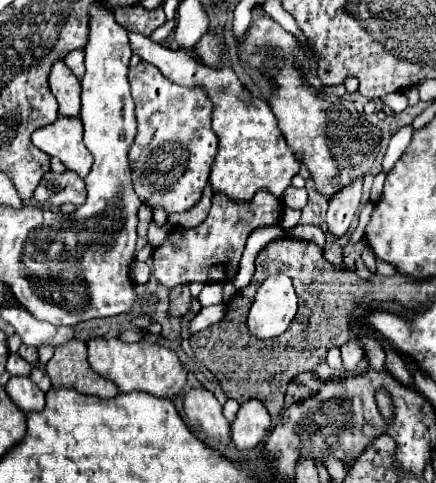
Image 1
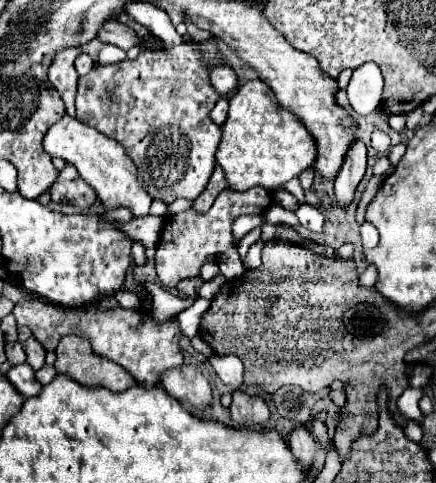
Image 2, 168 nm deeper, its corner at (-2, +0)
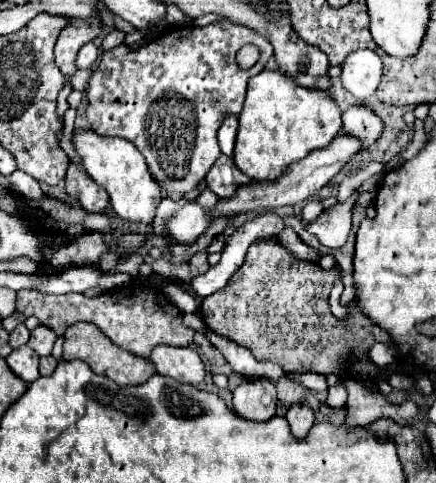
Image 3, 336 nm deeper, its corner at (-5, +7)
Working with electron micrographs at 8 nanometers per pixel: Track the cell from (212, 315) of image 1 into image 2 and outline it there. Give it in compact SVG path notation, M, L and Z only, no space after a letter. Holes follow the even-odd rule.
M198 298L190 308L182 310L182 312L178 314L178 322L180 322L180 332L182 332L182 336L186 336L188 340L192 340L192 338L198 334L202 316L206 314L208 308L210 308L210 300Z

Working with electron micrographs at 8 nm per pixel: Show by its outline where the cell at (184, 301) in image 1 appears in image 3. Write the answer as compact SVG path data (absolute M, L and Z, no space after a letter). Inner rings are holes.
M197 251L195 253L195 257L191 257L191 273L193 275L201 275L201 273L205 273L207 269L209 269L209 263L207 263L207 251Z

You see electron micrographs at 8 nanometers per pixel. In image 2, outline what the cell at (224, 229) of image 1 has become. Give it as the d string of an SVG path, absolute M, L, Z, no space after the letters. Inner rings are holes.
M256 186L246 192L236 192L236 190L226 188L218 194L214 206L206 214L186 210L186 212L168 216L162 228L158 248L156 248L156 272L158 272L162 286L172 288L180 280L196 278L208 258L220 258L224 252L234 250L238 246L232 234L234 220L242 214L262 216L270 208L270 204L272 204L272 194L266 188Z

